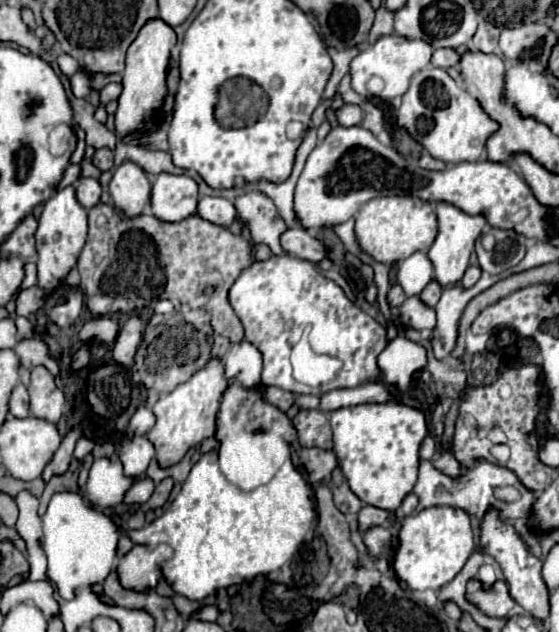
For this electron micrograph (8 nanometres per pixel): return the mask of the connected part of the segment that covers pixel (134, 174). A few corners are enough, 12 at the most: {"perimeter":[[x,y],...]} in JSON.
{"perimeter":[[123,162],[109,194],[125,214],[141,214],[151,182],[143,168]]}

